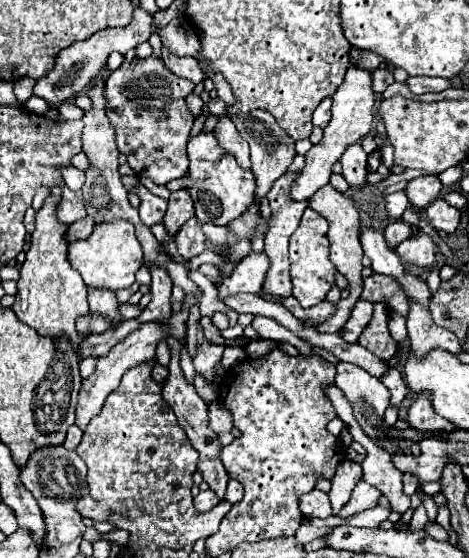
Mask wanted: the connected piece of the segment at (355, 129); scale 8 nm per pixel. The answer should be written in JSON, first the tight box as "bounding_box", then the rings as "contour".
{"bounding_box":[293,59,375,199],"contour":[[[353,59],[353,63],[349,65],[349,69],[345,73],[343,85],[333,95],[331,121],[323,129],[323,139],[321,139],[321,143],[313,145],[309,149],[309,153],[305,155],[307,165],[301,171],[301,175],[297,177],[297,183],[293,185],[293,197],[295,199],[309,199],[319,187],[327,185],[329,177],[333,173],[333,165],[341,159],[341,155],[345,153],[345,149],[349,145],[359,143],[365,135],[369,135],[371,123],[373,123],[373,109],[375,109],[375,93],[371,89],[371,79],[373,79],[373,71],[357,67],[357,63]]]}

